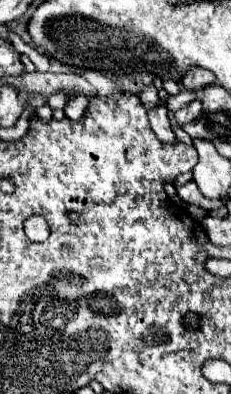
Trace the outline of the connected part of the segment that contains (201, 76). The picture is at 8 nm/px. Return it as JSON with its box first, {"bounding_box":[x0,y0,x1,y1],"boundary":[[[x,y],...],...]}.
{"bounding_box":[181,67,215,93],"boundary":[[[191,67],[181,81],[185,89],[193,89],[197,93],[201,93],[203,87],[207,87],[207,83],[215,83],[215,75],[203,67]]]}

